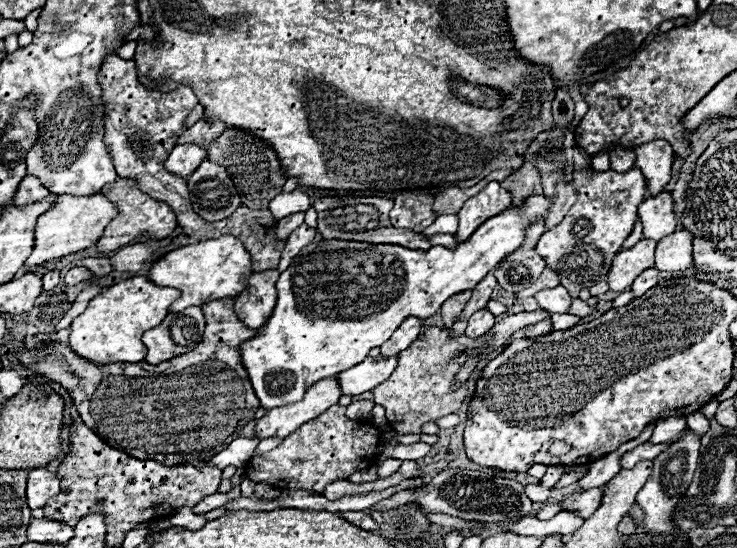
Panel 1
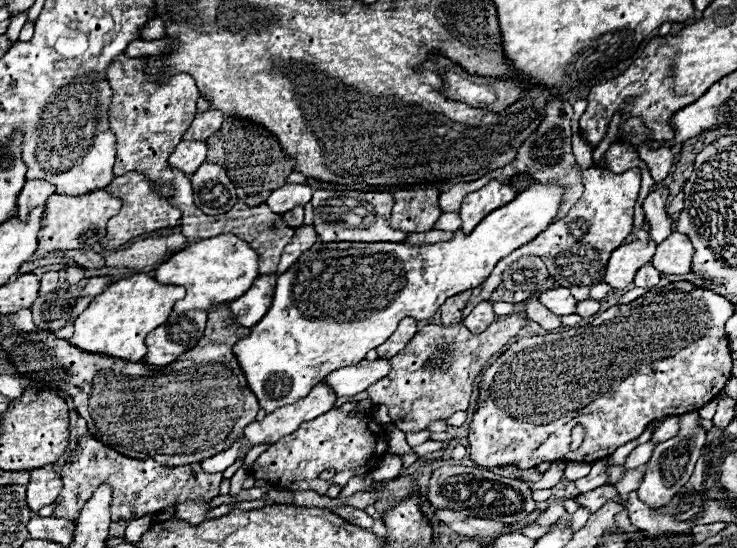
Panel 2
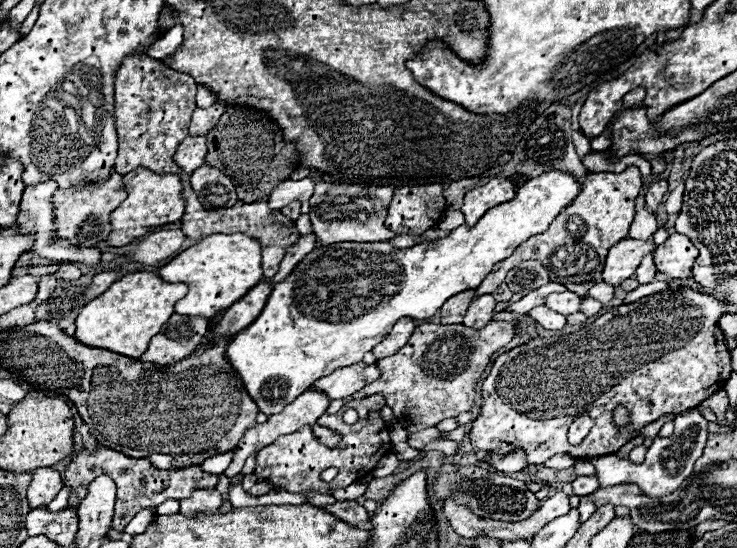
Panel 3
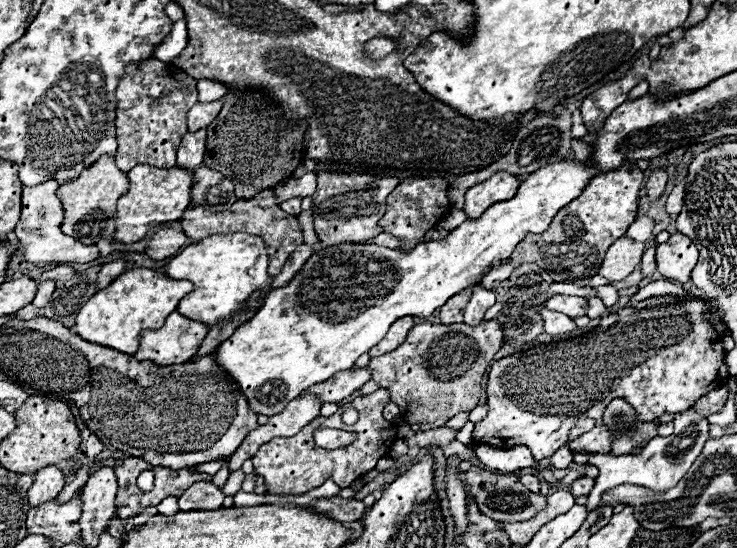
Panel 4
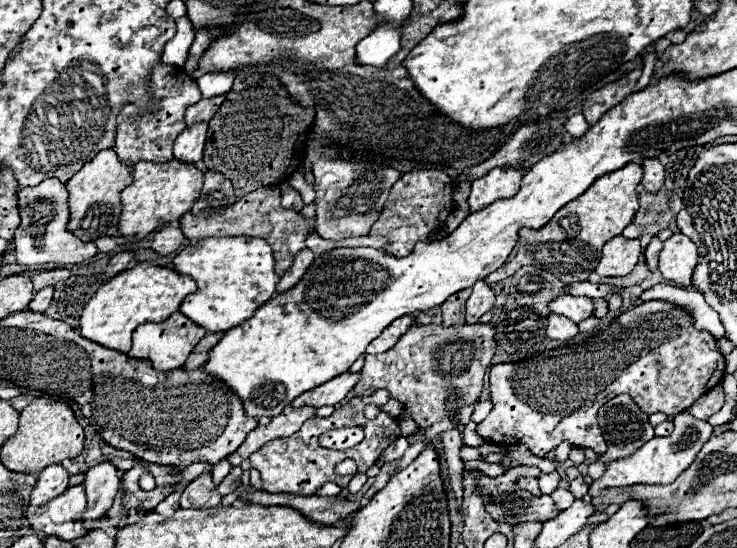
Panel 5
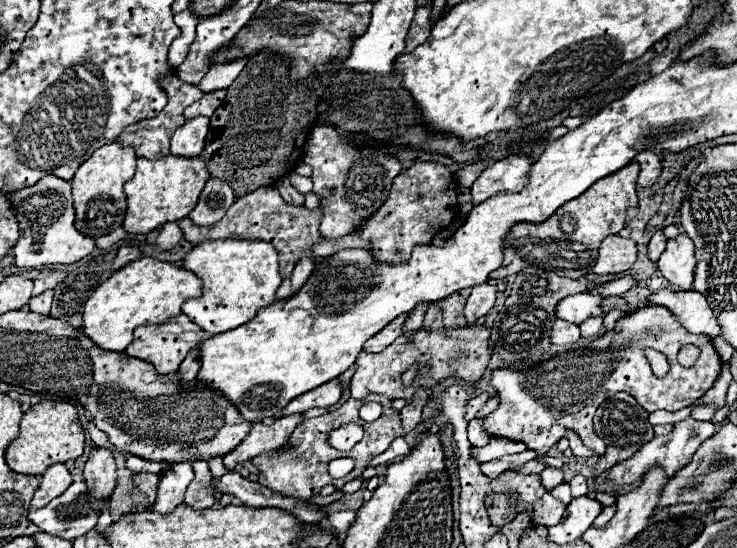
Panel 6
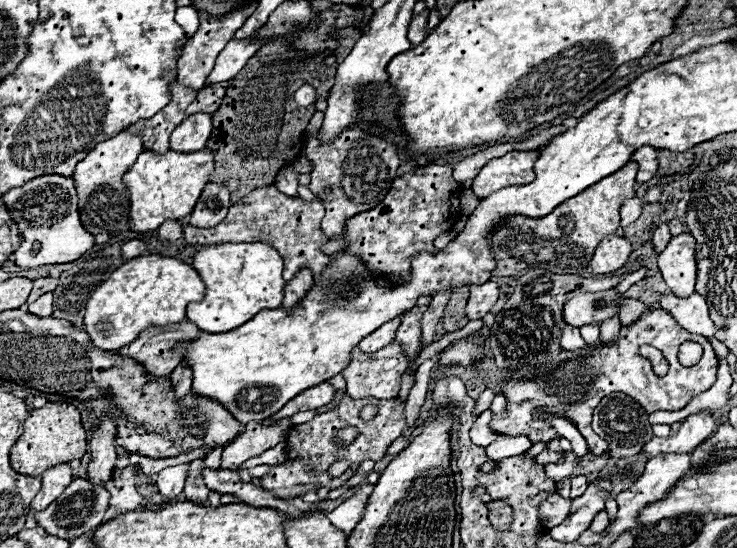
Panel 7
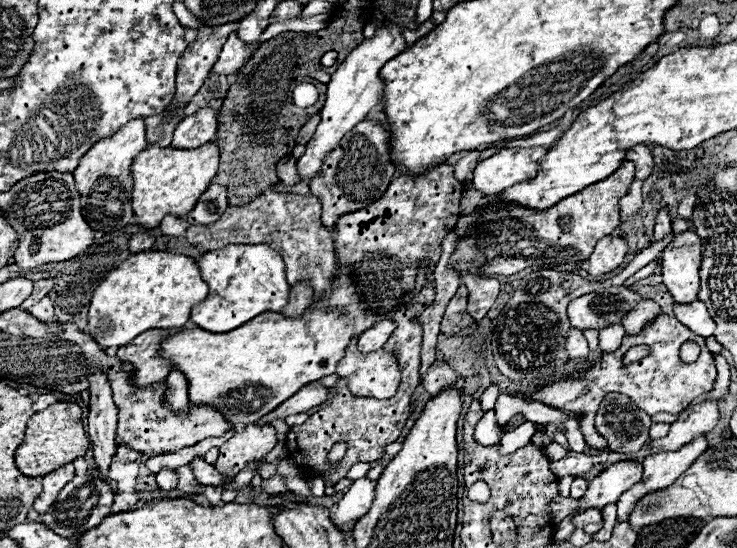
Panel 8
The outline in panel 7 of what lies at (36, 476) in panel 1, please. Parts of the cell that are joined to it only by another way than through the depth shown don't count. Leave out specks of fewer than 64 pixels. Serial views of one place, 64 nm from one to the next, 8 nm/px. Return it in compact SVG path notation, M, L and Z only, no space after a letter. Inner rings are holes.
M70 464L52 466L48 472L42 474L42 490L32 500L32 510L40 512L40 510L48 508L48 504L52 504L52 500L56 500L56 496L60 496L60 492L64 492L64 488L70 482L72 482Z

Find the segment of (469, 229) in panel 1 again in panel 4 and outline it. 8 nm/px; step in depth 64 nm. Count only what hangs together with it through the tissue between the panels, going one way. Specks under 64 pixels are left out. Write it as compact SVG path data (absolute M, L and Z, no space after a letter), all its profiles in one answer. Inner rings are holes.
M500 170L492 178L472 186L466 192L464 212L468 214L468 218L480 216L480 212L484 212L484 208L488 208L500 200L512 198L516 194L518 186L520 186L520 178L516 174L508 174L506 170Z

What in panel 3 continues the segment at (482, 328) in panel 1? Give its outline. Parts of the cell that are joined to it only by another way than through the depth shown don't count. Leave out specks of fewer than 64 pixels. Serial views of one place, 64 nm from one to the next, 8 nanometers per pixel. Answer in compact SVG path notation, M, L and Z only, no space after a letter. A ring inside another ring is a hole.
M482 294L482 296L474 298L468 312L464 314L464 326L482 328L484 324L488 324L492 320L494 304L496 304L496 300L494 300L492 294Z

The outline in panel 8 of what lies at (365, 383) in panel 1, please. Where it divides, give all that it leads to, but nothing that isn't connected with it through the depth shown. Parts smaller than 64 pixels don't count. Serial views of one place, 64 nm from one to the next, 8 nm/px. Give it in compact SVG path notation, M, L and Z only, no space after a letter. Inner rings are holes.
M308 384L308 386L300 388L296 394L292 394L288 400L284 400L278 408L274 408L266 416L262 416L256 422L256 426L264 426L264 424L270 424L272 420L284 420L286 416L306 412L306 410L322 404L326 398L328 398L328 388L324 388L320 384Z

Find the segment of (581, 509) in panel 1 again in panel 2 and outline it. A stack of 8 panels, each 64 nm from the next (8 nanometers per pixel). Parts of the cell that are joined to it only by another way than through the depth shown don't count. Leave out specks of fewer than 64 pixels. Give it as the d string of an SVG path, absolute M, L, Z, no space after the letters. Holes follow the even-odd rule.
M604 484L604 486L600 486L600 488L592 490L592 492L586 492L586 494L576 496L576 502L578 502L580 506L586 506L590 512L596 512L596 510L598 510L600 506L604 506L608 500L618 500L618 498L620 498L620 496L616 494L616 488Z

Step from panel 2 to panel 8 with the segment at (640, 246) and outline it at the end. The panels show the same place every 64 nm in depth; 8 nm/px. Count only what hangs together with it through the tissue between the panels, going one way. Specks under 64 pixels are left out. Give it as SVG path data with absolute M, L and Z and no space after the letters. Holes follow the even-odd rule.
M614 236L600 238L594 252L588 258L588 274L600 276L616 270L622 264L626 252L628 244L624 238L614 238Z

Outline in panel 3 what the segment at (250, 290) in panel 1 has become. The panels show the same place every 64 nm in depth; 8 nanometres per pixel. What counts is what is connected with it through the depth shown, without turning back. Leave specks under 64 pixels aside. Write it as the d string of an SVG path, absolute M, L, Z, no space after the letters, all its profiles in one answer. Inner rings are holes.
M264 280L264 284L256 284L256 288L252 288L252 292L244 296L244 300L238 300L236 304L232 304L232 308L228 308L228 312L224 312L222 320L212 328L210 340L216 340L218 336L234 336L236 332L252 324L252 320L264 308L270 292L272 284L268 280Z

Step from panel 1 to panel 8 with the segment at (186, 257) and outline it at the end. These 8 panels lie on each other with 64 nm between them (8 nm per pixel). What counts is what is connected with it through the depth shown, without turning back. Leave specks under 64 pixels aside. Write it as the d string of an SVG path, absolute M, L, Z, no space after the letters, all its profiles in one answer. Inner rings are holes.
M228 244L206 252L198 260L202 278L210 286L208 300L192 310L192 322L208 332L230 332L262 312L282 312L288 304L290 286L286 282L282 258L266 244Z

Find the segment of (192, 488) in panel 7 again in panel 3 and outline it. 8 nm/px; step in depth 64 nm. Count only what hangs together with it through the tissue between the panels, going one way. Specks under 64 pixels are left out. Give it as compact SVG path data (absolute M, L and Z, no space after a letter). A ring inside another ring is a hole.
M198 488L198 490L192 490L192 494L188 498L180 500L180 514L194 516L200 512L216 512L222 502L224 500L218 490Z

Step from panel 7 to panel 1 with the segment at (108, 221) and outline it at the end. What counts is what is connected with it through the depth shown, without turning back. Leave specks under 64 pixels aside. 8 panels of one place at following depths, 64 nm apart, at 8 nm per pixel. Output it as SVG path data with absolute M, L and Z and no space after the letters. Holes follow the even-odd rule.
M60 194L60 196L56 196L56 200L48 208L48 212L44 212L38 218L34 252L26 260L26 266L44 264L44 262L62 258L66 254L82 252L82 250L94 246L100 240L108 220L112 220L112 216L116 216L116 212L118 212L116 204L110 202L104 194L94 194L94 196L62 196Z

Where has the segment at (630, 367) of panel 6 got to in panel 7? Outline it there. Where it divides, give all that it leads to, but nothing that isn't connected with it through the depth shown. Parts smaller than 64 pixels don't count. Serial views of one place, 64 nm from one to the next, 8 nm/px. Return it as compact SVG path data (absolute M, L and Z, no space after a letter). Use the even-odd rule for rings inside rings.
M662 308L648 310L636 324L632 326L622 326L620 330L620 340L614 346L600 346L588 356L576 356L564 364L556 372L552 372L546 378L532 380L532 382L514 382L508 380L502 386L502 394L508 398L508 414L504 418L492 418L490 426L508 436L520 436L526 434L532 442L550 442L556 436L556 430L546 424L544 420L534 420L532 412L536 408L544 408L546 412L566 416L570 418L582 436L588 442L588 448L592 454L600 456L606 452L606 442L602 442L594 432L592 432L592 412L598 406L598 402L608 396L610 392L624 392L632 396L646 412L656 412L656 410L682 410L694 396L706 392L714 382L716 382L716 368L718 368L718 358L710 346L710 342L704 336L692 336L680 324ZM686 340L698 342L704 348L704 356L696 366L682 366L678 362L678 346ZM640 344L650 344L656 346L664 358L668 360L668 374L666 376L656 376L652 372L650 360L640 360L636 354Z

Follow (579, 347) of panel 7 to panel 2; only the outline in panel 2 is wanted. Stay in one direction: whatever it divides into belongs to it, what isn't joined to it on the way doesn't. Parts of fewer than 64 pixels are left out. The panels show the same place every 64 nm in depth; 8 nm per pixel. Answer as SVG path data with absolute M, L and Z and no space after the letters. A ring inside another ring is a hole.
M532 300L528 302L528 308L526 308L526 314L537 322L544 330L556 330L562 326L560 322L560 316L548 312L548 308L544 308L544 304L540 304L538 300Z

